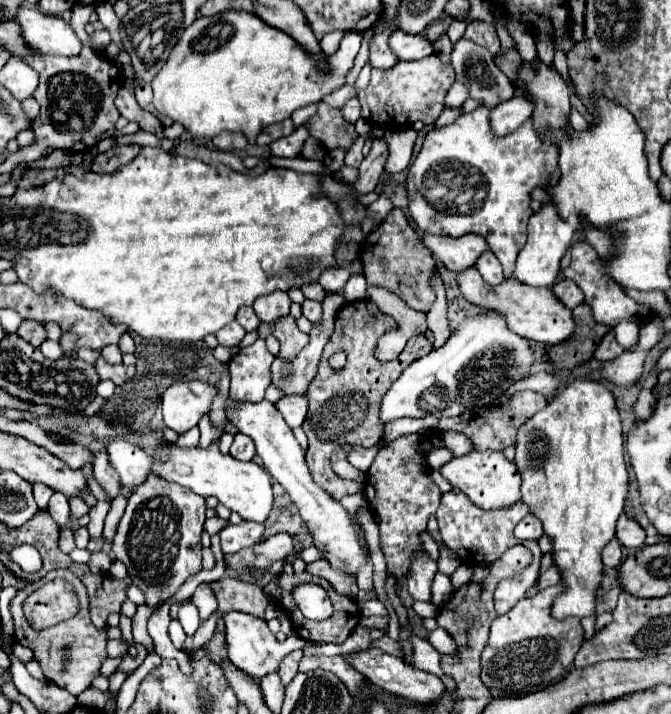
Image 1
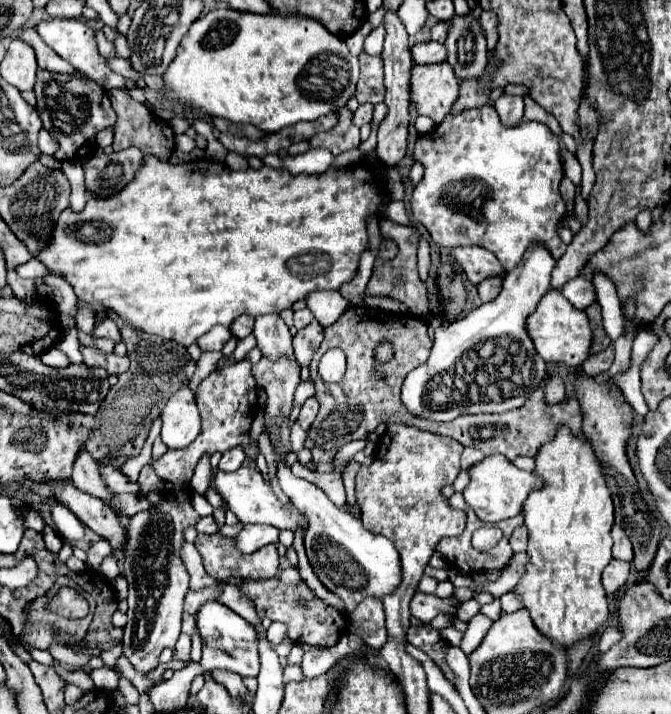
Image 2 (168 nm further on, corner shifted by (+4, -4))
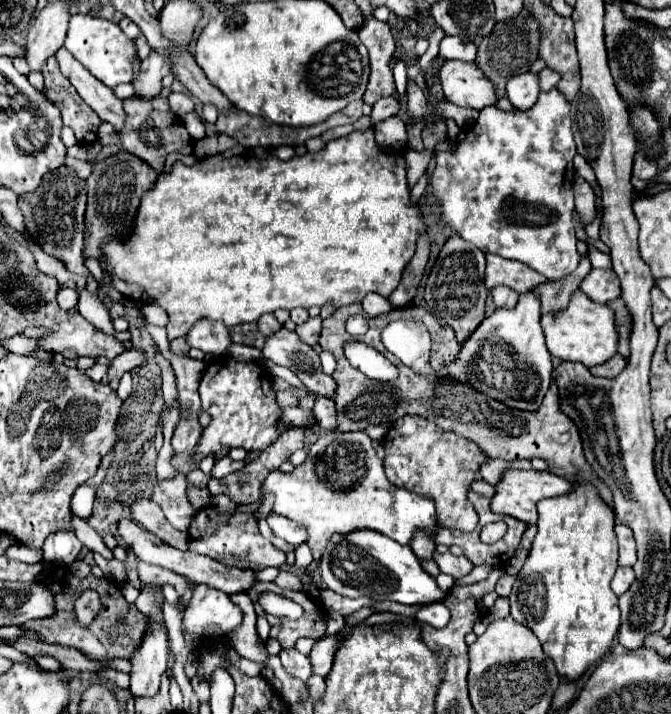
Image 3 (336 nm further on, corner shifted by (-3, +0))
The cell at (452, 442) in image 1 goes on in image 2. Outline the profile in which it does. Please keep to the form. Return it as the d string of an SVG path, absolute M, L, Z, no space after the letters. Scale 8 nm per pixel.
M464 447L464 453L462 453L462 467L468 469L472 467L476 461L484 459L484 453L478 451L478 449L472 449L472 447Z

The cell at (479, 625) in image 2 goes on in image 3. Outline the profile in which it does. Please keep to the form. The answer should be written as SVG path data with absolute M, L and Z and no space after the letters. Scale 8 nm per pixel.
M497 599L495 601L495 605L493 605L493 609L489 611L489 617L491 619L503 619L503 617L507 617L509 615L509 601L507 599Z

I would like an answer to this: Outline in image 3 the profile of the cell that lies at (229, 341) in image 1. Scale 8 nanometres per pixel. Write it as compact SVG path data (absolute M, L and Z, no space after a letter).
M201 319L201 323L195 323L185 339L189 347L217 355L225 353L231 343L227 327L223 323L213 323L213 319Z

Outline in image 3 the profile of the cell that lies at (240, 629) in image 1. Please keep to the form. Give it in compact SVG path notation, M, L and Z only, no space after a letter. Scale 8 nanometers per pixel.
M195 585L193 587L193 597L189 601L189 607L185 609L185 617L183 617L182 628L185 633L194 633L199 637L225 637L231 633L231 629L235 629L241 623L243 615L239 611L237 605L231 603L229 595L223 591L217 591L209 585Z

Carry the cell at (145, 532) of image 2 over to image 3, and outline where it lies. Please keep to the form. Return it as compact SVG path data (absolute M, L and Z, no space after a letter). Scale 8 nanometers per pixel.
M151 621L151 629L145 635L141 647L135 651L133 659L131 659L131 693L133 697L155 697L161 685L161 675L167 669L167 629L165 625Z

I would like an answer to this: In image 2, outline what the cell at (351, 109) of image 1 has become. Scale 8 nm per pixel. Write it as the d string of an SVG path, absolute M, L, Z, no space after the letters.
M364 103L364 105L360 105L360 107L354 111L352 123L358 125L358 127L362 127L362 125L370 123L370 119L372 119L372 105L370 105L370 103Z

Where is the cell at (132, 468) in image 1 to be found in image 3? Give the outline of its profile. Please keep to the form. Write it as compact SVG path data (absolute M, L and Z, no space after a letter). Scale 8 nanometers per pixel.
M221 355L211 361L201 379L201 401L203 409L211 413L211 425L203 431L201 447L195 461L201 461L209 453L217 453L221 447L243 447L247 451L267 449L283 431L293 427L311 429L317 421L311 409L299 405L279 409L277 393L273 389L273 375L259 361L235 361L231 355Z

